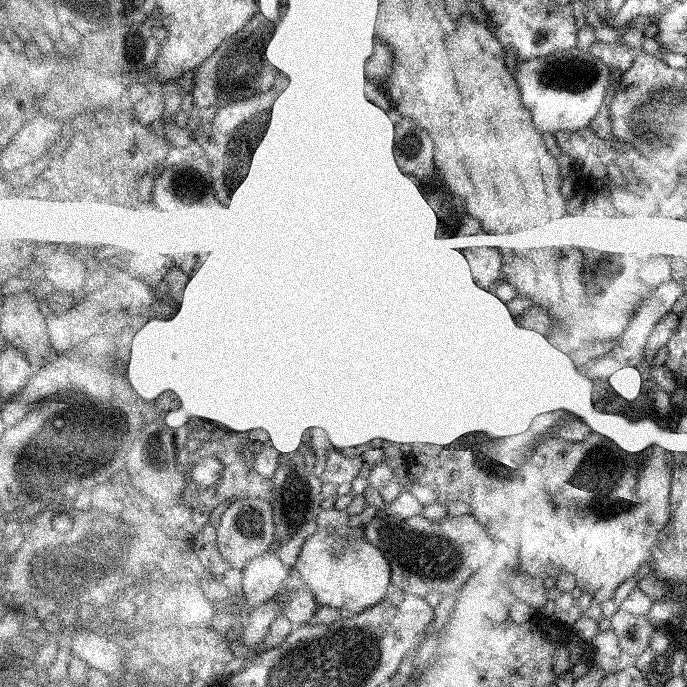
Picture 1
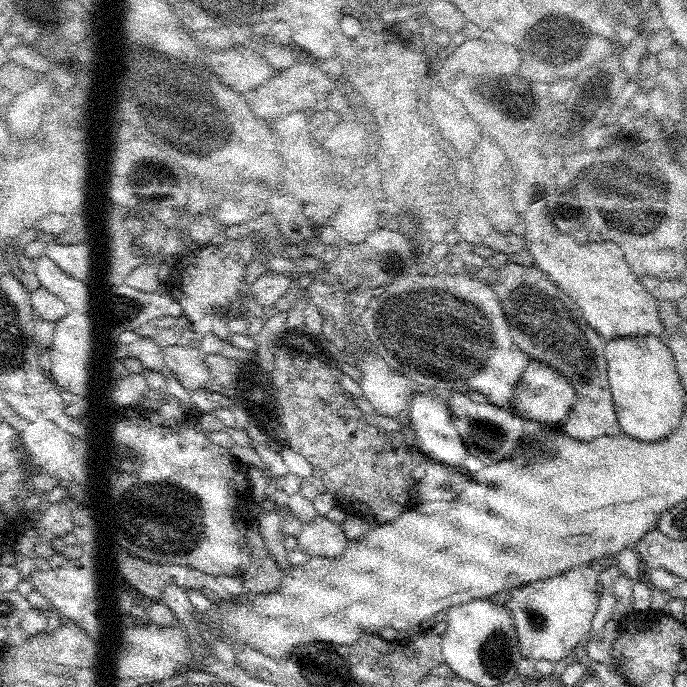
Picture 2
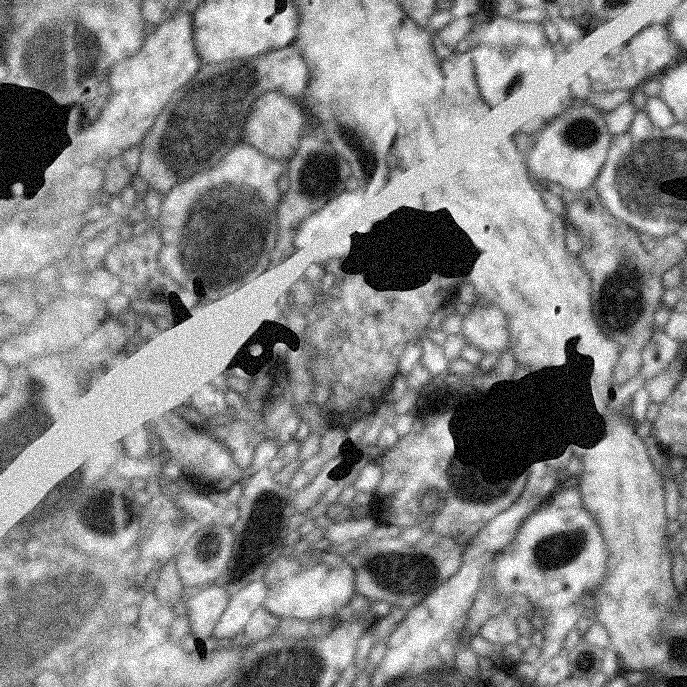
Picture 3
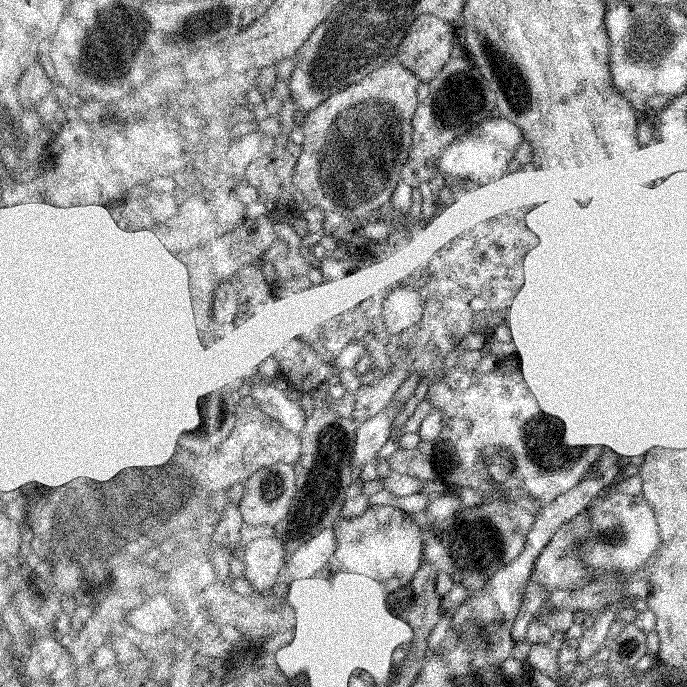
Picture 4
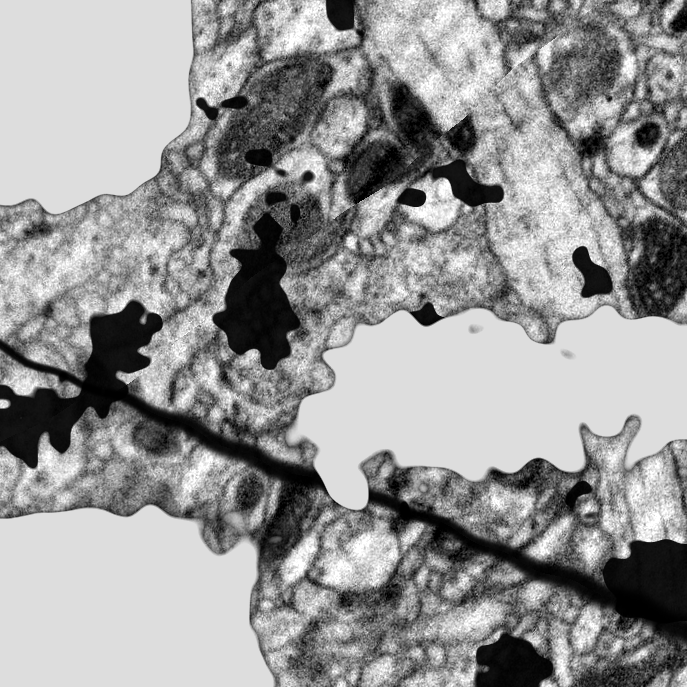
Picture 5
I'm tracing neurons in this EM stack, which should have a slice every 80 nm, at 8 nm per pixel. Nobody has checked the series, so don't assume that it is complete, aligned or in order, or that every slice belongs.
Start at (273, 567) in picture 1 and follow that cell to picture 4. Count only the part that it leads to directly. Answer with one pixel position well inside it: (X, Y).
(265, 558)

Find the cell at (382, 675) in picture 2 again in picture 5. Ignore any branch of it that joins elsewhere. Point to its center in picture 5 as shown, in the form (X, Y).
(670, 271)

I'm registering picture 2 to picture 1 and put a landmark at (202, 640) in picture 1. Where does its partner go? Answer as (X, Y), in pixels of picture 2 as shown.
(28, 202)

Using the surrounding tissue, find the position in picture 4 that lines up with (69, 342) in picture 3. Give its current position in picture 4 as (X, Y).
(200, 242)

